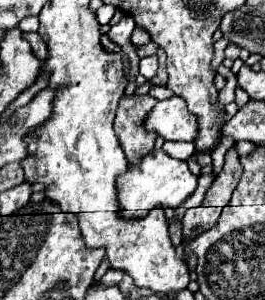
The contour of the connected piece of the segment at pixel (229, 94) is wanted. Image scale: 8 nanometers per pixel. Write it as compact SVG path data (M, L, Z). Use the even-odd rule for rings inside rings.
M221 64L217 68L216 73L219 73L224 77L227 77L226 85L222 90L219 91L218 95L219 105L221 105L221 107L225 107L228 103L234 101L235 99L235 88L237 85L237 77L235 74L231 72L230 69L226 68L223 64Z

